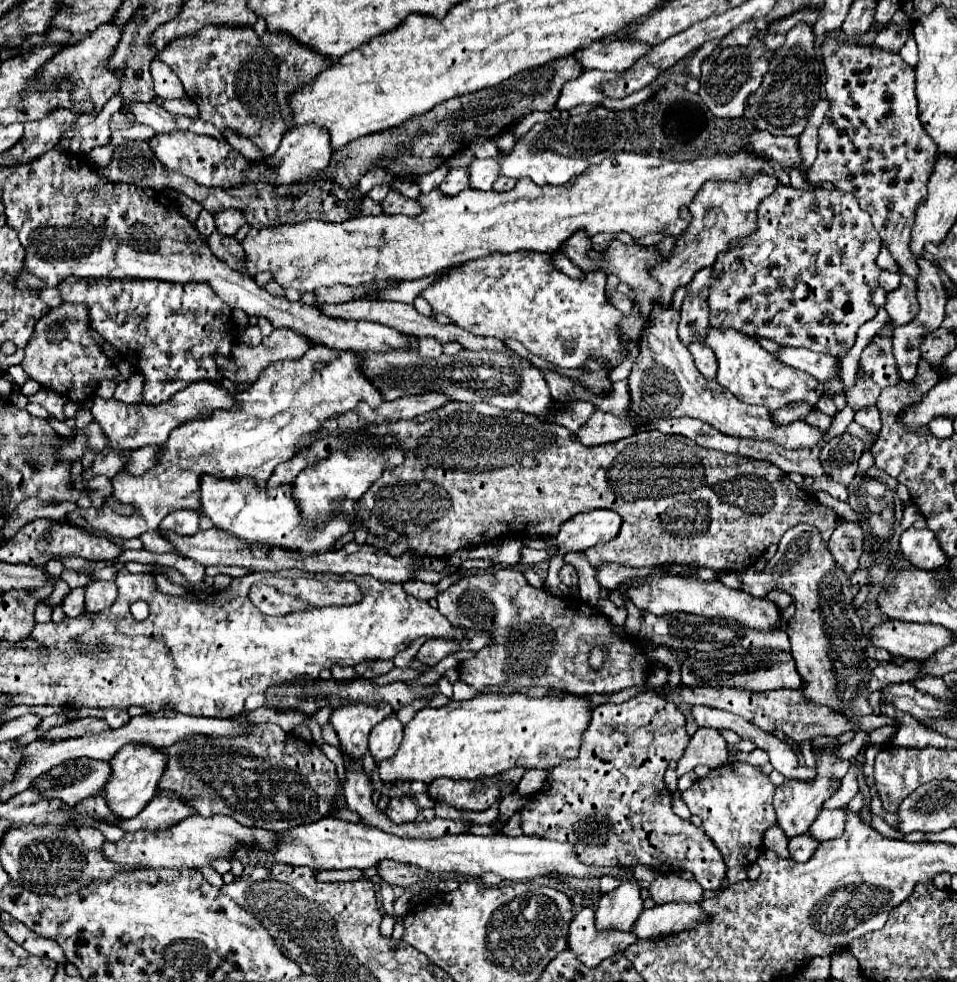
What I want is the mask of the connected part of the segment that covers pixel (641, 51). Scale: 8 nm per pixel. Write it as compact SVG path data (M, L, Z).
M622 39L612 43L594 43L590 49L582 49L576 53L582 57L582 65L586 69L600 69L600 71L624 71L630 69L640 57L644 57L652 49L650 43L636 41L636 39Z

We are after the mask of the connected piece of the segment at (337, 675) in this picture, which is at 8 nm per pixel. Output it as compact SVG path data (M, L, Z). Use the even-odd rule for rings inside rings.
M335 665L331 669L332 678L337 681L351 680L356 677L352 666Z

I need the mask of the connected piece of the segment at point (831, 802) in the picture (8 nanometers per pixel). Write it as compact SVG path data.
M856 761L852 767L850 767L850 771L846 773L846 777L842 779L842 785L840 785L840 789L836 791L836 795L832 795L826 803L824 803L824 807L826 809L830 809L830 807L842 807L842 805L848 805L850 803L850 799L858 793L858 781L856 781L856 773L858 773L858 767L860 763Z

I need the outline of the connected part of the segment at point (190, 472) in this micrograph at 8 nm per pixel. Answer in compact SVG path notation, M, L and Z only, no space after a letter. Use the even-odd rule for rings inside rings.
M314 345L306 357L298 361L278 361L270 365L258 381L240 395L240 409L216 411L202 421L190 421L174 429L164 443L162 461L142 477L112 477L114 497L122 503L132 503L140 511L122 517L112 515L112 509L82 509L70 515L70 523L84 529L108 531L116 537L140 537L146 531L156 531L166 513L174 509L200 507L200 475L208 473L220 479L252 479L258 489L266 487L276 465L300 453L300 439L316 435L328 419L354 411L362 401L372 409L384 403L382 393L364 375L362 359L352 351L338 351L326 345Z

